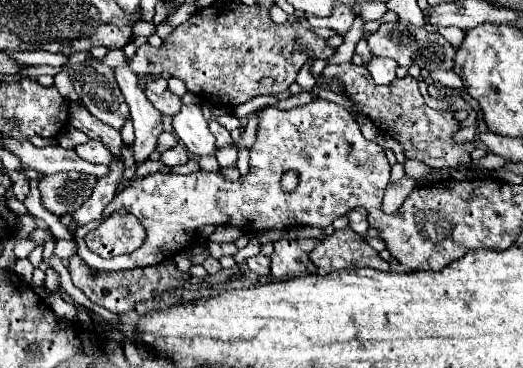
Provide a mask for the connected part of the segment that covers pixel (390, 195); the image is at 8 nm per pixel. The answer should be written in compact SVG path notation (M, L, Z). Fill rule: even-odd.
M403 176L399 182L389 182L385 188L385 198L383 198L383 212L393 214L401 206L401 202L407 198L407 194L417 186L417 182L409 176Z

